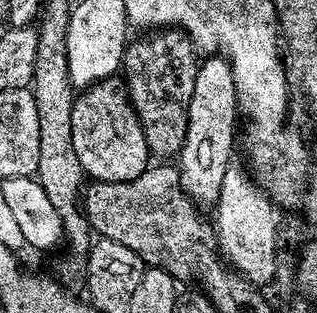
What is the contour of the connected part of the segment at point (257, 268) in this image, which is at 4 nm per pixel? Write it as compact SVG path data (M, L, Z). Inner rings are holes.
M231 165L227 173L223 173L223 189L215 205L218 247L230 267L240 272L245 279L265 285L265 282L272 282L275 278L279 216L273 212L273 200L257 186L252 174L244 166L237 166Z

